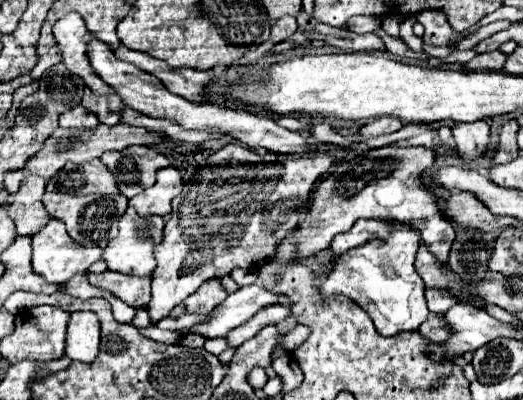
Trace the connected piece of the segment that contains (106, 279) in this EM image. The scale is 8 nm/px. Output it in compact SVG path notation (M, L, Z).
M108 270L102 274L88 274L88 280L90 284L112 292L116 298L120 298L132 308L142 308L150 300L150 276L136 278Z

